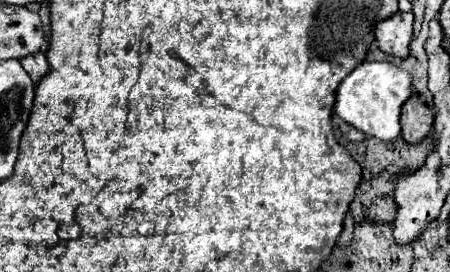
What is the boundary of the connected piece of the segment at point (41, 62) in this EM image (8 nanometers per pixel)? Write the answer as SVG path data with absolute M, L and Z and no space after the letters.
M43 52L25 56L25 58L19 60L19 62L21 62L21 66L27 70L27 74L31 76L33 84L37 84L45 74L49 74L49 62L47 62L47 58L45 58Z

